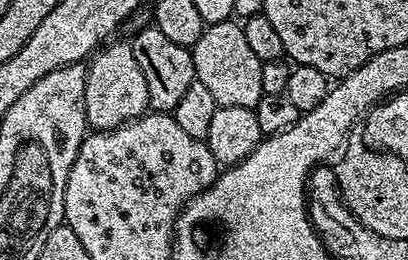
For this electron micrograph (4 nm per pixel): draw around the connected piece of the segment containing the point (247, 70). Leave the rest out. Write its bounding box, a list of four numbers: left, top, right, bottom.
[192,22,263,108]

